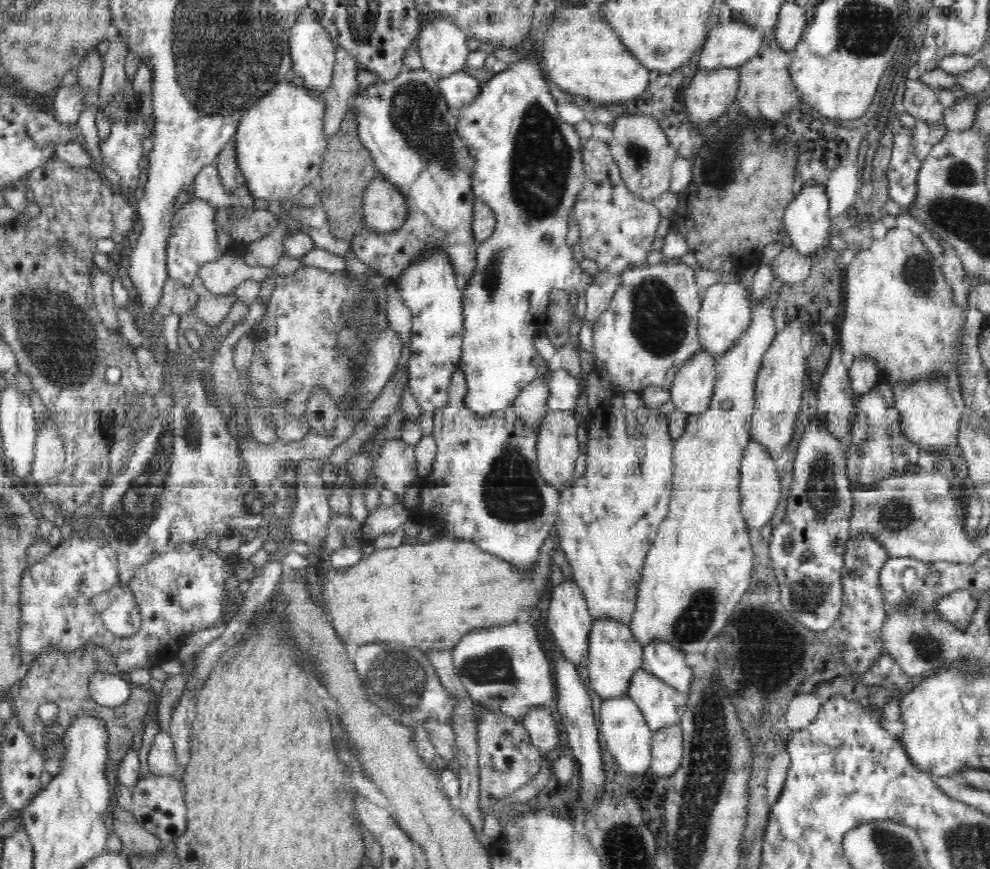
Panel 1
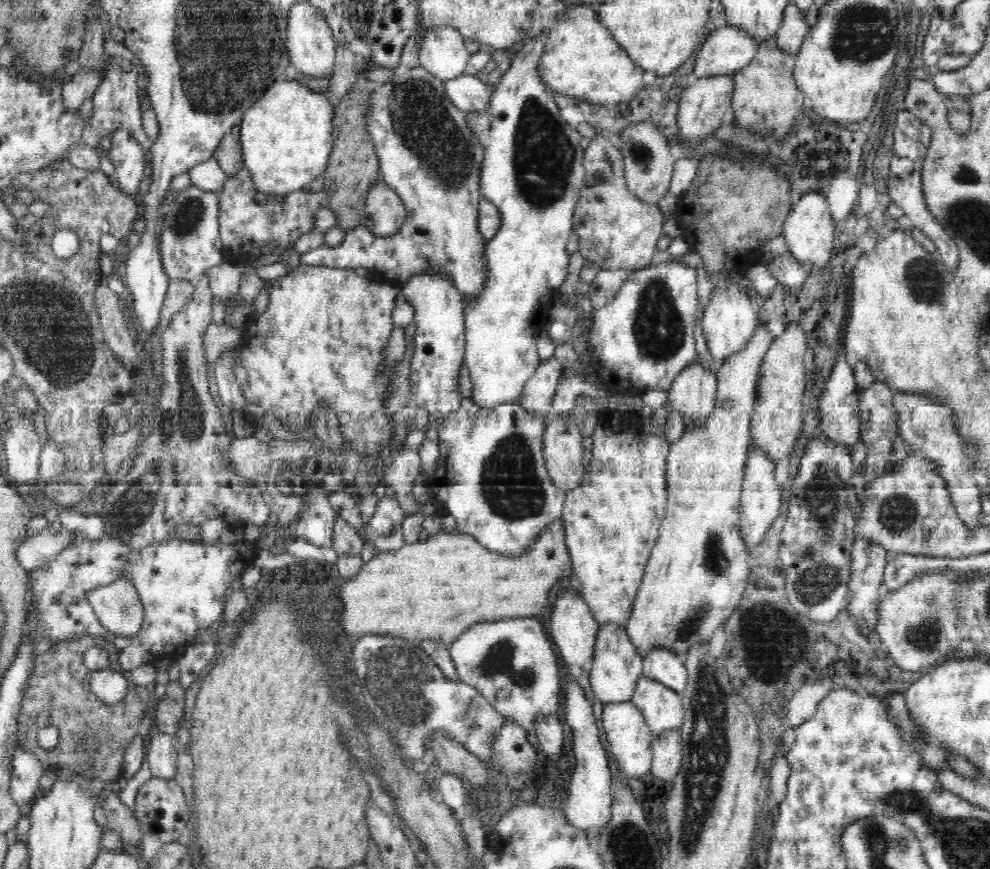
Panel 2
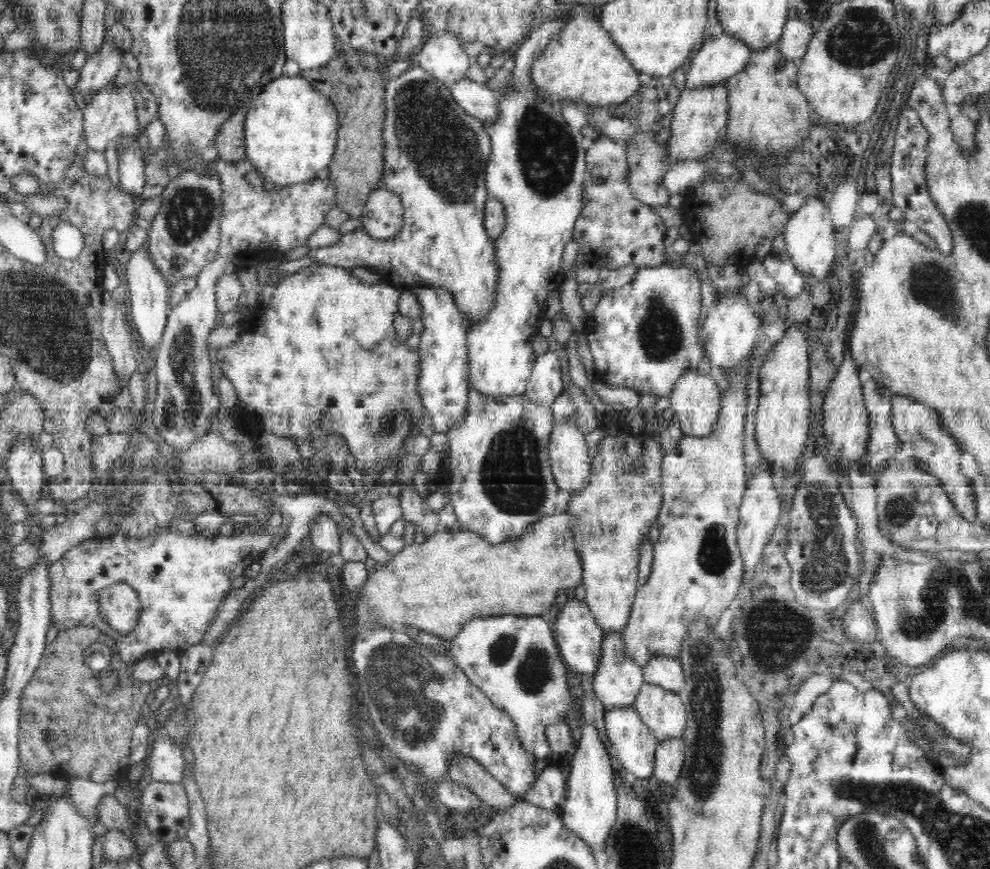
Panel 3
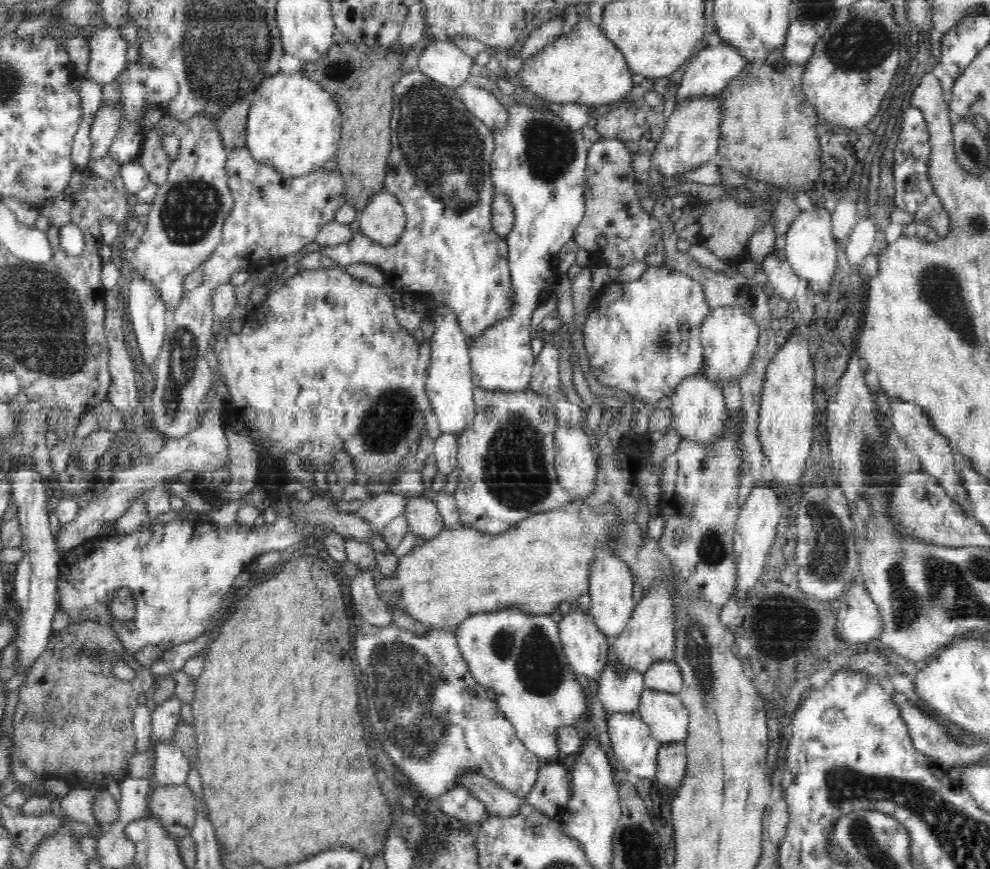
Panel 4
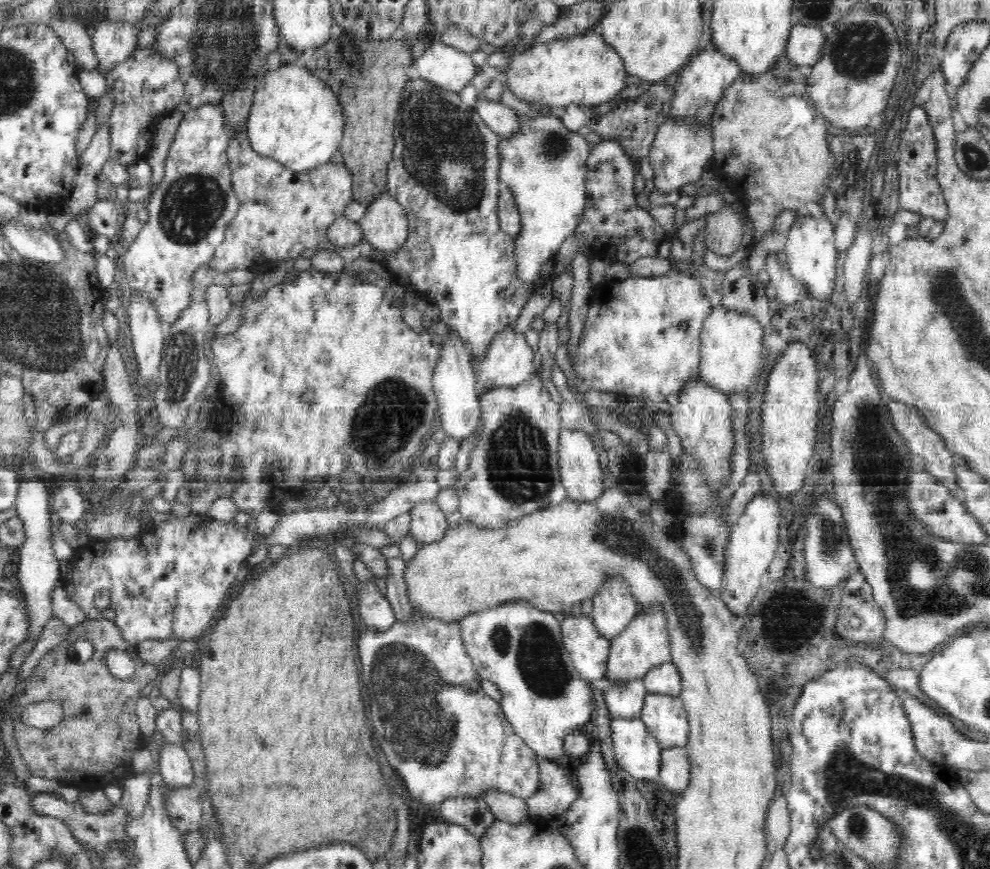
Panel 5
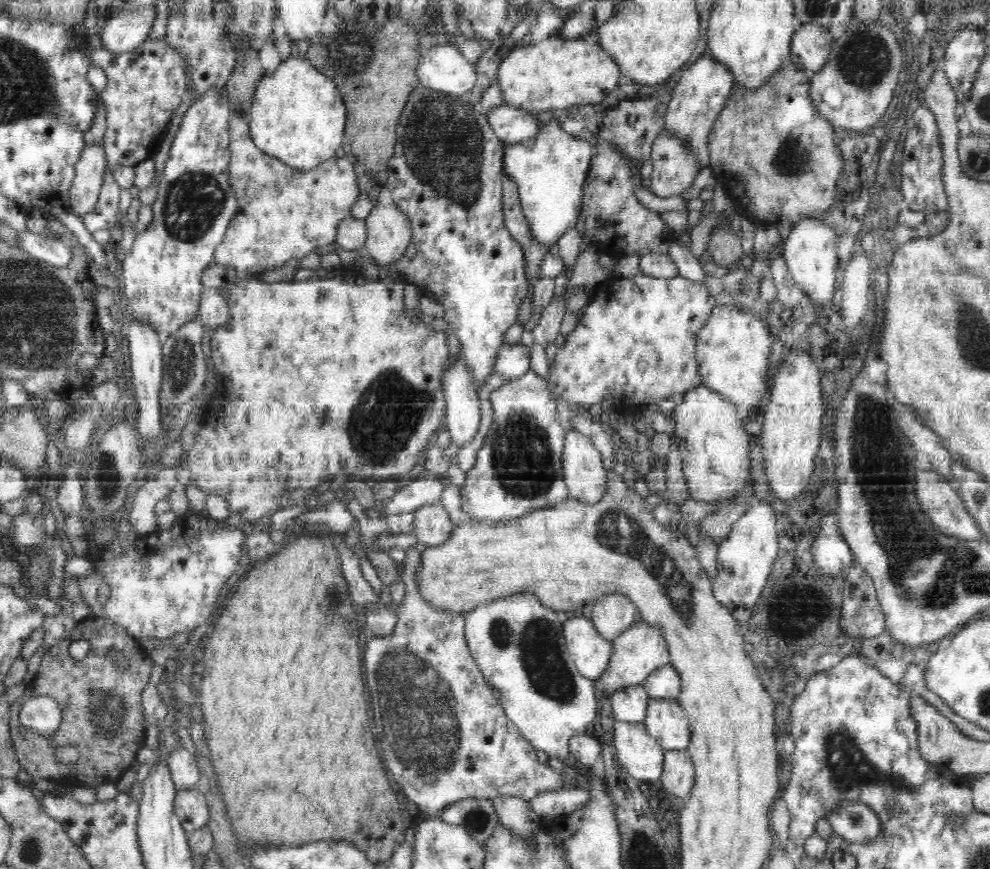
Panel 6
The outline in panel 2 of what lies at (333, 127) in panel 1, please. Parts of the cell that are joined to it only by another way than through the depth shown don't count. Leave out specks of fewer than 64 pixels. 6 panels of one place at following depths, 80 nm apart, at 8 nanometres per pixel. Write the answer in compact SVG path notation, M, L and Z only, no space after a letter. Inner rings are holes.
M336 45L333 88L328 92L320 92L329 99L330 104L334 108L337 100L346 95L350 90L350 86L352 86L352 78L354 78L352 68L354 68L354 61L357 59L358 57L346 48L346 46Z

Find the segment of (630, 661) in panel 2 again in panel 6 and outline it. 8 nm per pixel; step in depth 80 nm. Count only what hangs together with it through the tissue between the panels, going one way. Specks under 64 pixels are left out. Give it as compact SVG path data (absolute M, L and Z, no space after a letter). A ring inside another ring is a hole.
M641 684L626 688L622 692L612 693L607 697L612 706L610 714L616 721L642 724L650 698Z

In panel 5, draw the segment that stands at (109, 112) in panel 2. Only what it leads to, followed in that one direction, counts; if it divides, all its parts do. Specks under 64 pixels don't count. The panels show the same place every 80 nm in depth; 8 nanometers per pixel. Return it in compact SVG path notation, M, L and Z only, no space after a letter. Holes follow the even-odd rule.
M108 121L97 128L88 149L78 159L79 167L73 178L68 205L73 214L90 209L96 202L96 191L103 179L102 165L110 160L110 127Z

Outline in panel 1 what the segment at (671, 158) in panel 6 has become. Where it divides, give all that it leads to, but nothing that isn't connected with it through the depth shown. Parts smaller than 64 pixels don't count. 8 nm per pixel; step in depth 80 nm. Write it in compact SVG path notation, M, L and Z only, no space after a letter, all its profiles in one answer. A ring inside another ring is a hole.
M740 68L699 70L686 88L686 106L694 126L708 124L735 105Z

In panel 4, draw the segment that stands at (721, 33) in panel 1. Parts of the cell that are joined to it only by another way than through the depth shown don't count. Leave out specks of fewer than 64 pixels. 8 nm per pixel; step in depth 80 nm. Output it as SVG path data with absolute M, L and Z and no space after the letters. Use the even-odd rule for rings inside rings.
M724 43L701 45L683 68L676 104L700 95L718 96L746 65L746 60Z

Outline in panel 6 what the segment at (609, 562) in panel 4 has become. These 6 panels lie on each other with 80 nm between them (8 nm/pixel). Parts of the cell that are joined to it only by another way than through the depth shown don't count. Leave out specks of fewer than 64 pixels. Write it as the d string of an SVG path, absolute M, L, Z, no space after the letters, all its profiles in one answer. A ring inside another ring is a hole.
M622 593L597 598L593 602L590 620L595 630L606 640L620 637L636 623L636 608Z

